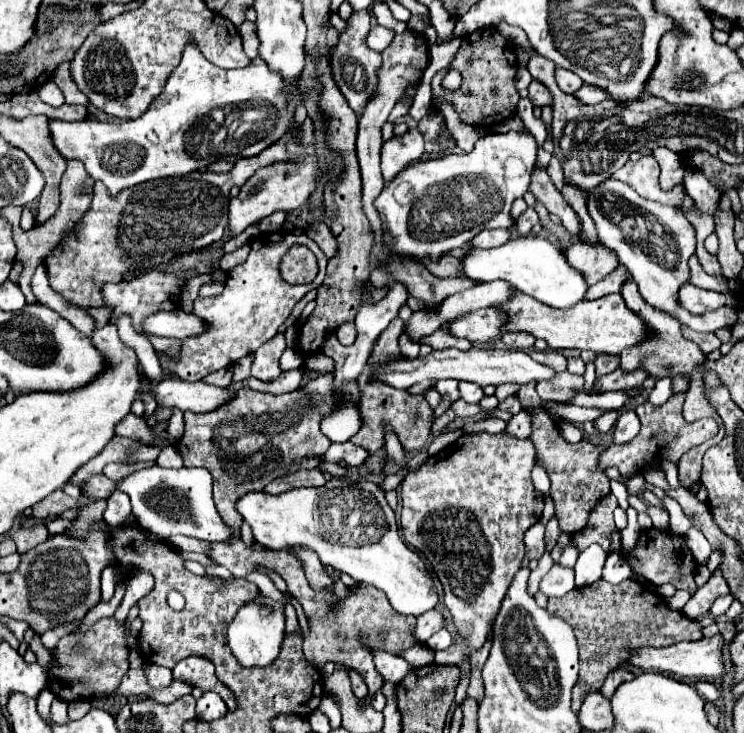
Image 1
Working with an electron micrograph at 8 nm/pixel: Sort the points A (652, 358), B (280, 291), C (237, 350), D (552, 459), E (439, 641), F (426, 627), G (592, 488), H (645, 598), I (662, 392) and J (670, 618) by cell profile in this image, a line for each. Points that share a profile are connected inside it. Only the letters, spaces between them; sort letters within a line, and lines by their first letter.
A
B C
D G
E
F
H J
I

